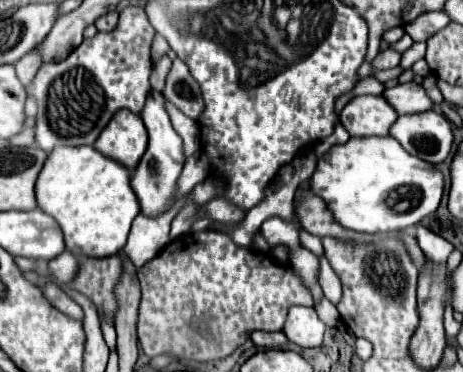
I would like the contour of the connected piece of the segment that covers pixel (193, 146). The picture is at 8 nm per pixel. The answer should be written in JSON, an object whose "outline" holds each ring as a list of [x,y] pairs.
{"outline":[[[167,102],[167,112],[171,116],[171,124],[173,124],[175,132],[183,140],[185,158],[193,156],[199,150],[199,124],[195,120],[187,118],[185,114],[181,114],[175,106],[171,106],[171,102]]]}

